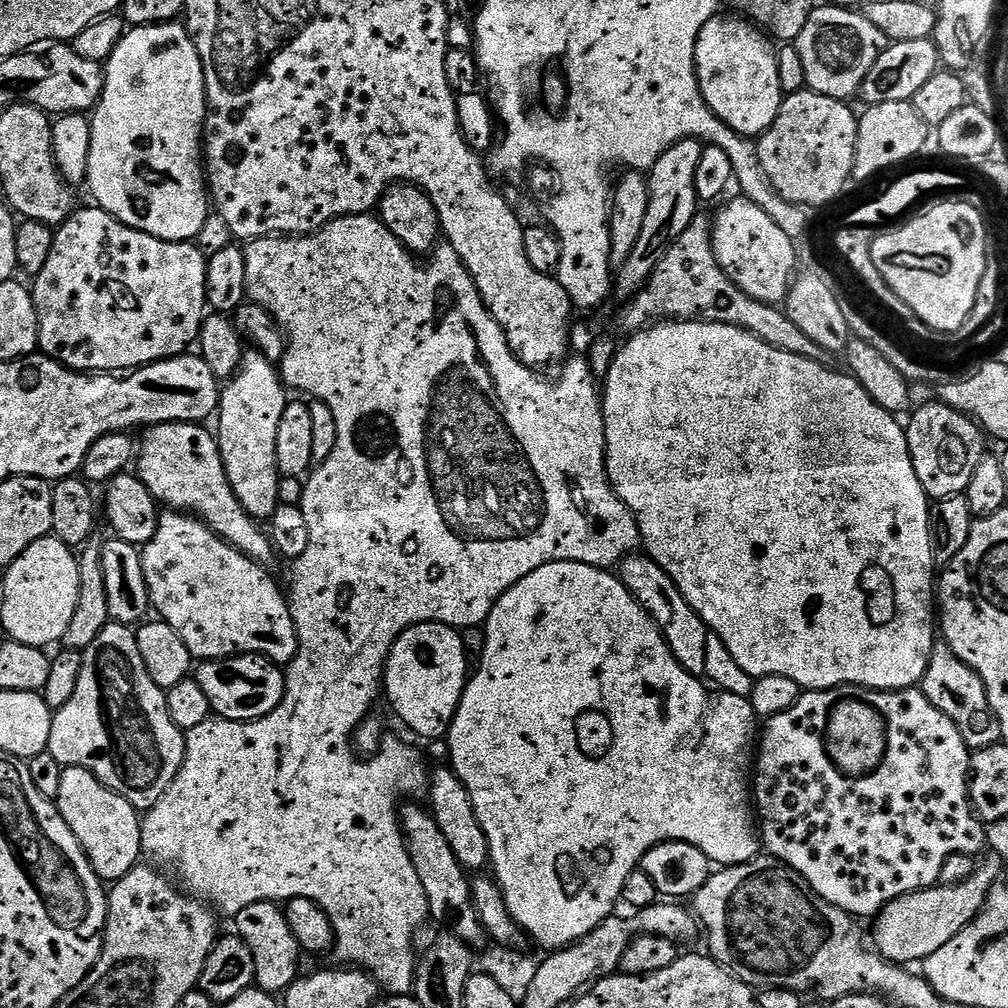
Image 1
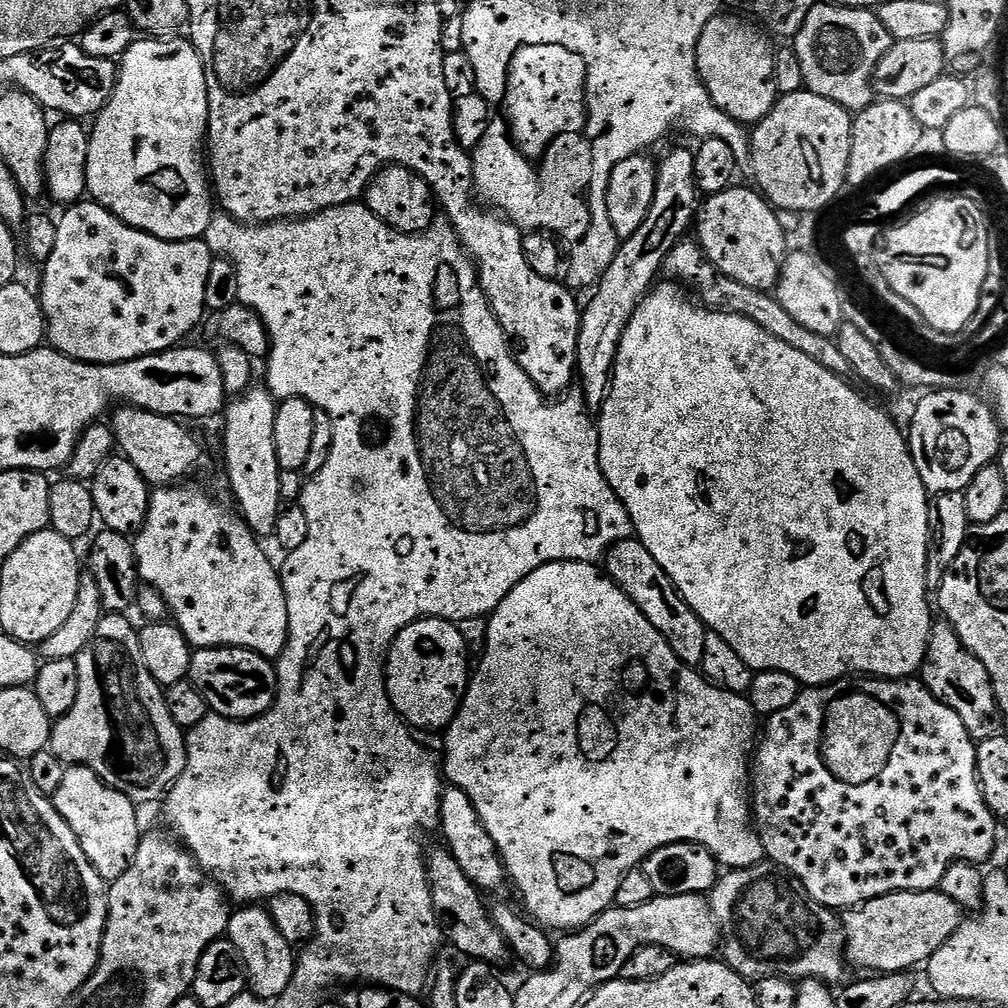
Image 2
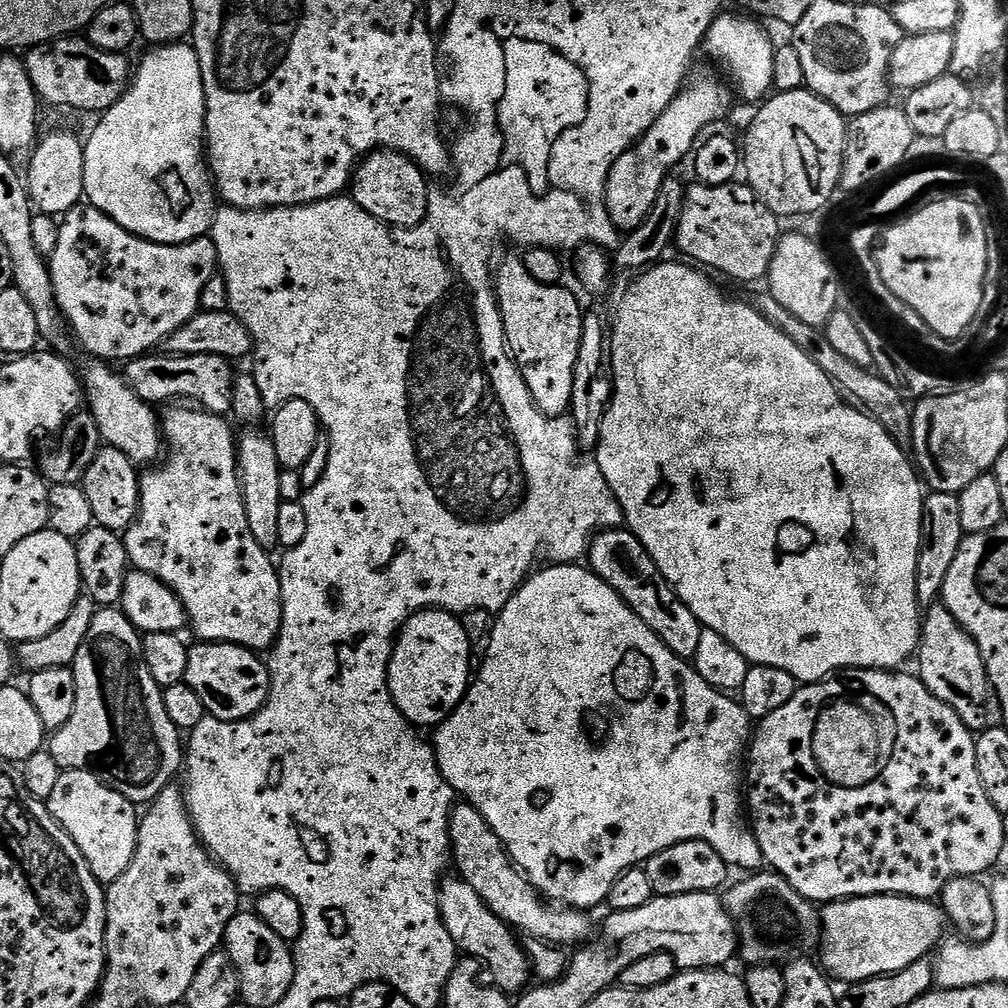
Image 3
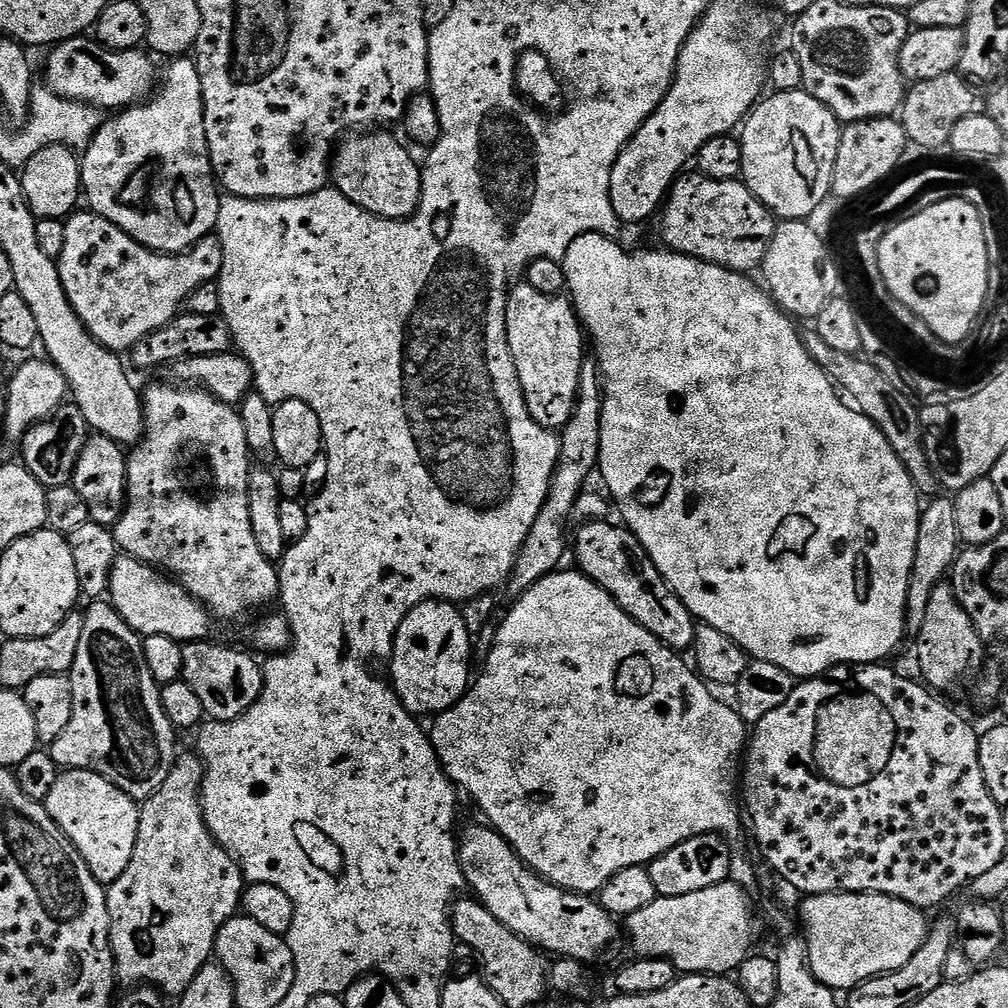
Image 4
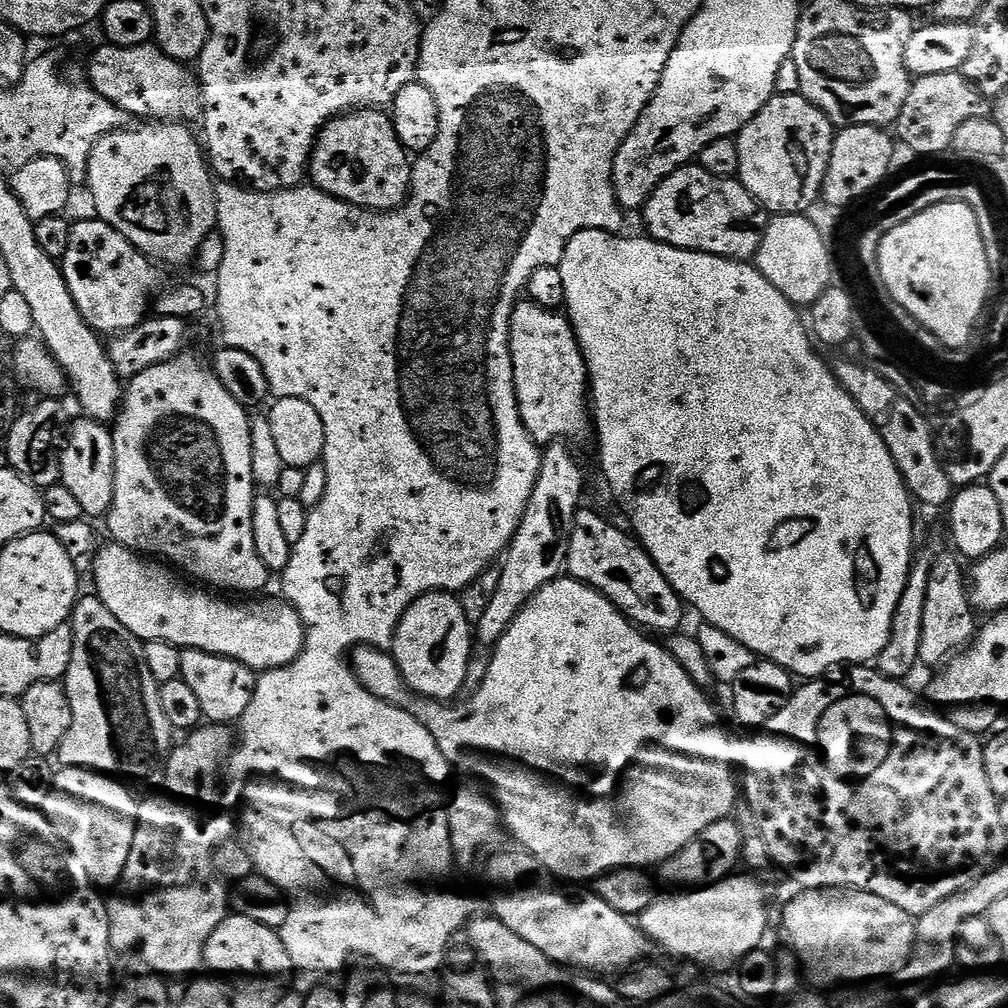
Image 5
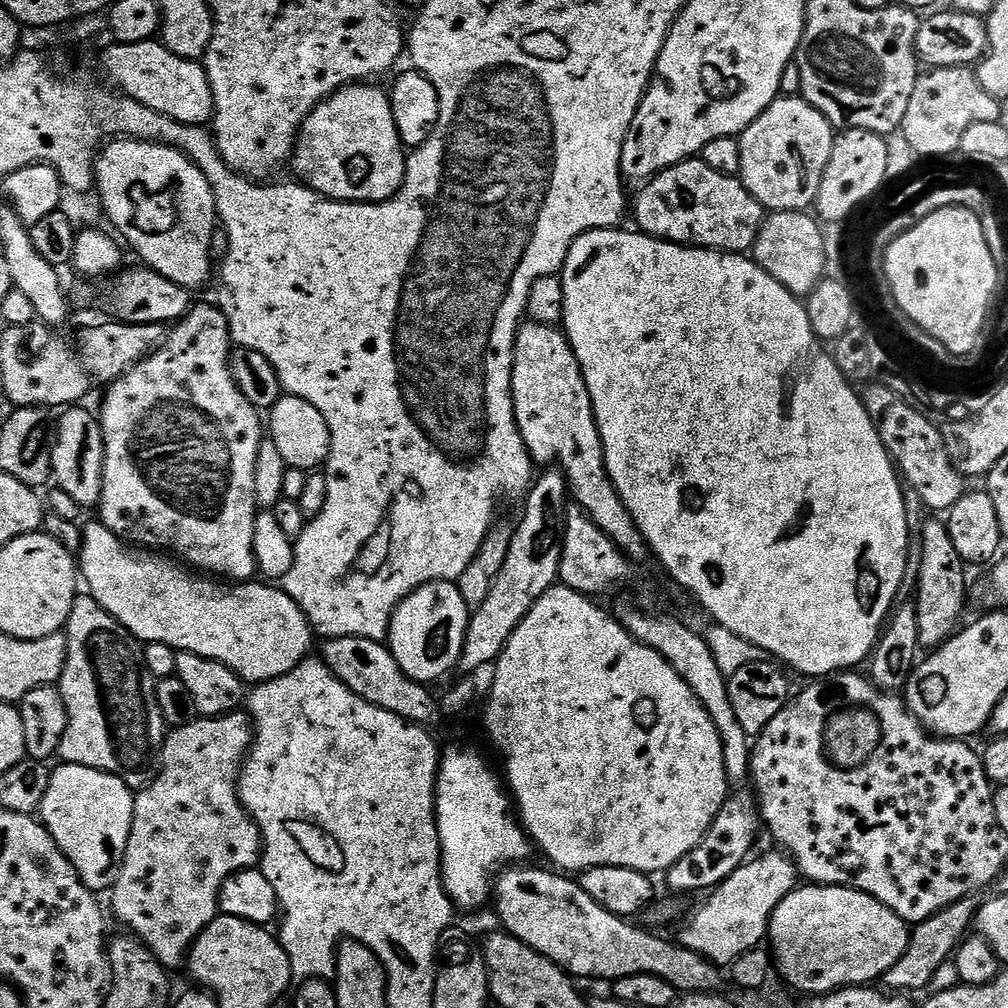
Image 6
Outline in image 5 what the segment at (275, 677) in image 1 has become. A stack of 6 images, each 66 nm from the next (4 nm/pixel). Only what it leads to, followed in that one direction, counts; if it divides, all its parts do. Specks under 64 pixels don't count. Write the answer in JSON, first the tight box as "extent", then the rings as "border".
{"extent":[180,648,257,725],"border":[[[185,648],[182,651],[180,679],[184,680],[186,686],[190,686],[190,690],[198,697],[204,720],[208,724],[235,725],[254,698],[256,678],[257,673],[234,658],[206,654],[193,648]]]}

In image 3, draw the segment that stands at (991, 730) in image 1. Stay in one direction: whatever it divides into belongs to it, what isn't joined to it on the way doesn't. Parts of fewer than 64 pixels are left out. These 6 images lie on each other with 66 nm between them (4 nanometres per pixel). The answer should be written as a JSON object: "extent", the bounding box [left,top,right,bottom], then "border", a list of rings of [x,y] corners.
{"extent":[918,602,1001,734],"border":[[[937,602],[923,613],[919,660],[918,675],[930,694],[953,708],[972,733],[979,734],[1001,723],[1000,700],[992,691],[992,679],[988,676],[982,650],[978,650],[978,642],[974,642],[971,634],[961,626],[958,618],[954,618],[954,614],[950,614],[943,603]]]}

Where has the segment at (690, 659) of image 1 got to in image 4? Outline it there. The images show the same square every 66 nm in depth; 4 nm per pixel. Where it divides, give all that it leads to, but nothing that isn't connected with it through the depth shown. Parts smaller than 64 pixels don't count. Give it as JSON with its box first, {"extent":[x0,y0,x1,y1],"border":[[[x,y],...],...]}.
{"extent":[574,519,698,650],"border":[[[589,519],[574,532],[574,552],[576,548],[575,567],[591,578],[606,594],[610,594],[650,634],[654,634],[668,648],[673,650],[691,649],[692,639],[696,637],[698,627],[692,611],[672,592],[670,585],[664,581],[658,566],[646,554],[642,542],[627,528],[619,523],[608,524],[607,519]]]}

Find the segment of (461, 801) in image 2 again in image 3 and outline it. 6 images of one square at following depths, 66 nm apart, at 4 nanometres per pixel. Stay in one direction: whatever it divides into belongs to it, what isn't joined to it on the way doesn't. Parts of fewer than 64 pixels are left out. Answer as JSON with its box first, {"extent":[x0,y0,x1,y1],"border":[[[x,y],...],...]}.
{"extent":[448,802,594,946],"border":[[[460,802],[453,807],[448,823],[448,837],[452,843],[450,856],[454,868],[460,871],[457,872],[459,879],[474,886],[474,894],[478,894],[485,906],[509,928],[520,934],[525,932],[525,937],[557,946],[579,946],[593,935],[594,927],[587,911],[557,906],[537,892],[528,877],[510,859],[498,834],[494,834],[486,818],[478,814],[473,804]]]}

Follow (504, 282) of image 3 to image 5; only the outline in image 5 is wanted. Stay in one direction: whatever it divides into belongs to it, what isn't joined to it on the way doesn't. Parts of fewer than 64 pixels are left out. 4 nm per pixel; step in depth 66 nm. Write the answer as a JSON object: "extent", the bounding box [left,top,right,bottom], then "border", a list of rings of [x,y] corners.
{"extent":[508,299,590,446],"border":[[[521,299],[514,306],[512,317],[510,318],[510,330],[508,331],[508,345],[510,346],[510,354],[512,355],[512,381],[516,387],[516,401],[518,402],[518,410],[522,422],[526,426],[526,430],[531,434],[533,440],[541,446],[555,444],[557,442],[573,442],[579,436],[589,435],[590,432],[590,389],[588,387],[588,367],[584,364],[584,355],[580,353],[580,344],[576,341],[576,335],[572,329],[567,315],[561,314],[559,311],[543,308],[538,306],[530,299]]]}

